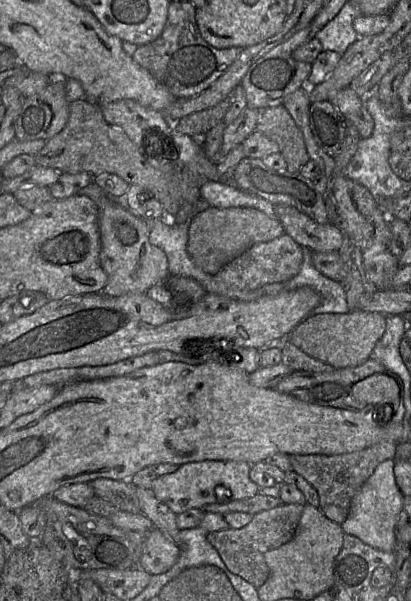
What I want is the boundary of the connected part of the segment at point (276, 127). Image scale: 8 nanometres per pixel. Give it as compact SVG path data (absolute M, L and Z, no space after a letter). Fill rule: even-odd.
M284 105L259 109L256 130L276 142L279 146L279 153L286 162L286 170L291 173L300 173L300 169L310 160L303 138L303 134L297 127L293 118Z

